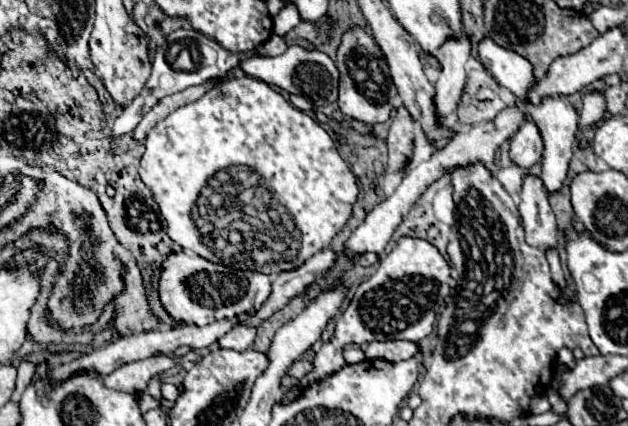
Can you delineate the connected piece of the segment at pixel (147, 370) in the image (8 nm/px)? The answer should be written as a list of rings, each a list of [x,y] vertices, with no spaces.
[[[155,355],[143,361],[133,361],[129,365],[121,365],[121,369],[115,369],[109,377],[105,377],[105,385],[117,391],[139,395],[145,391],[147,381],[153,375],[171,369],[173,365],[175,365],[175,359],[167,355]]]

